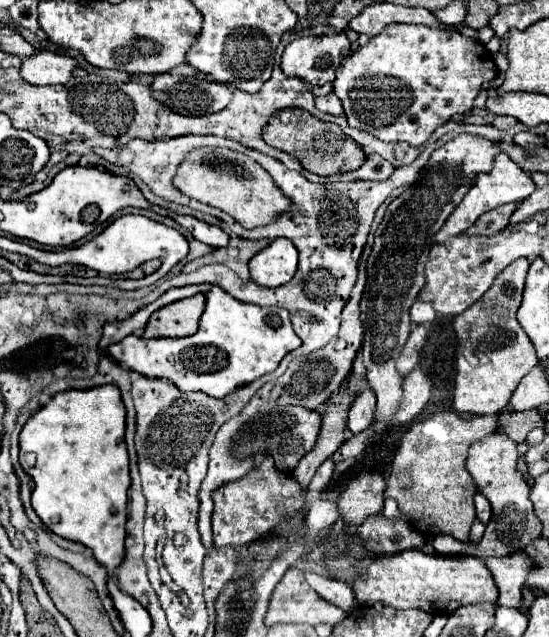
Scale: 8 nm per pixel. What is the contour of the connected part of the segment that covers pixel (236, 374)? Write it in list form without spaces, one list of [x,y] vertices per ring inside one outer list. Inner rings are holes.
[[[216,284],[170,288],[152,304],[172,304],[202,290],[206,294],[206,310],[200,318],[200,328],[194,336],[182,338],[182,350],[218,350],[218,354],[222,354],[222,374],[210,374],[210,370],[206,370],[206,374],[198,374],[200,392],[214,398],[224,398],[252,380],[274,372],[280,360],[300,346],[300,338],[294,334],[290,316],[284,308],[260,308],[254,304],[244,304]]]

